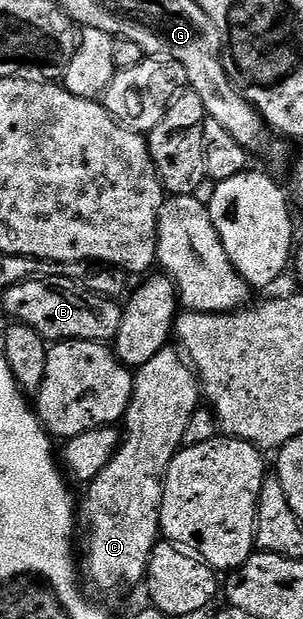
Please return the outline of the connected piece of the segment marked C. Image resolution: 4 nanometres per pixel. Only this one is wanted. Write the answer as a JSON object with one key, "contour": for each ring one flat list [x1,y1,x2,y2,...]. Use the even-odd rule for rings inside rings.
{"contour":[[167,346,160,350,160,354,156,354,156,358,152,358,152,362,148,362,143,368,134,372,134,389,132,390,132,398,130,405,124,417,124,425,126,424,126,432,121,433,118,453,114,455,108,462,108,466,104,466,104,470,100,470,100,474,95,480,89,481,86,492,86,501,81,501,80,516,86,519,86,557,80,560,80,576,83,581,86,580,98,592,118,592,121,588,126,588,129,584,141,585,146,579,146,567,150,565,150,555,154,549,154,545,159,543,160,529,160,506,162,505,162,487,166,481,166,471,172,462,174,455,183,447,182,439,184,438,184,430,188,430,188,422,192,418,194,411,200,407,200,401,203,399,200,381,191,365,184,359,183,353,177,347]]}

